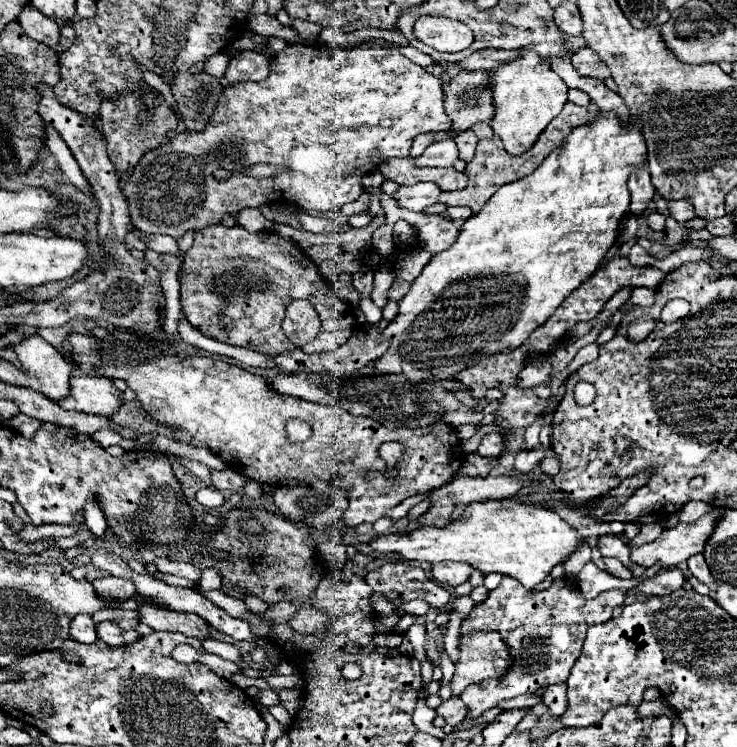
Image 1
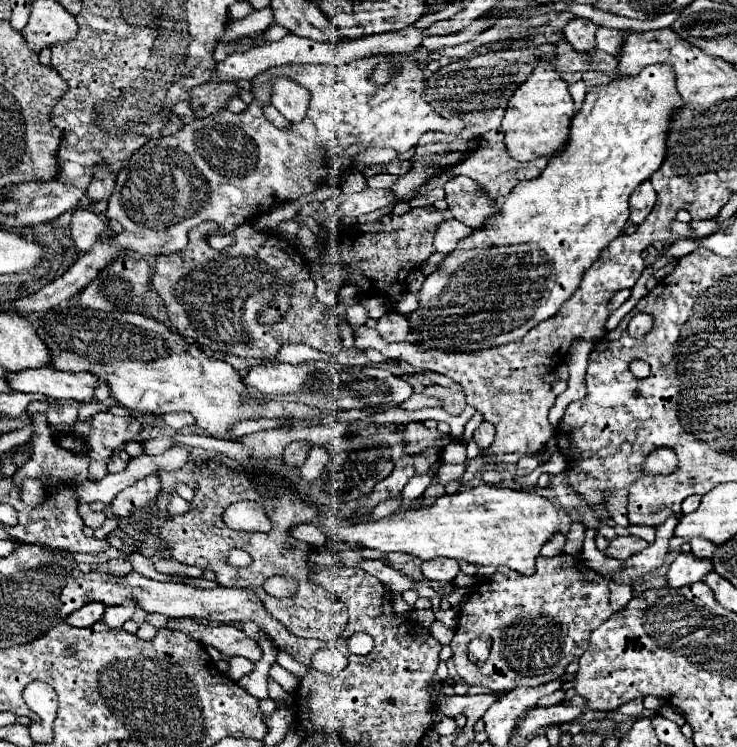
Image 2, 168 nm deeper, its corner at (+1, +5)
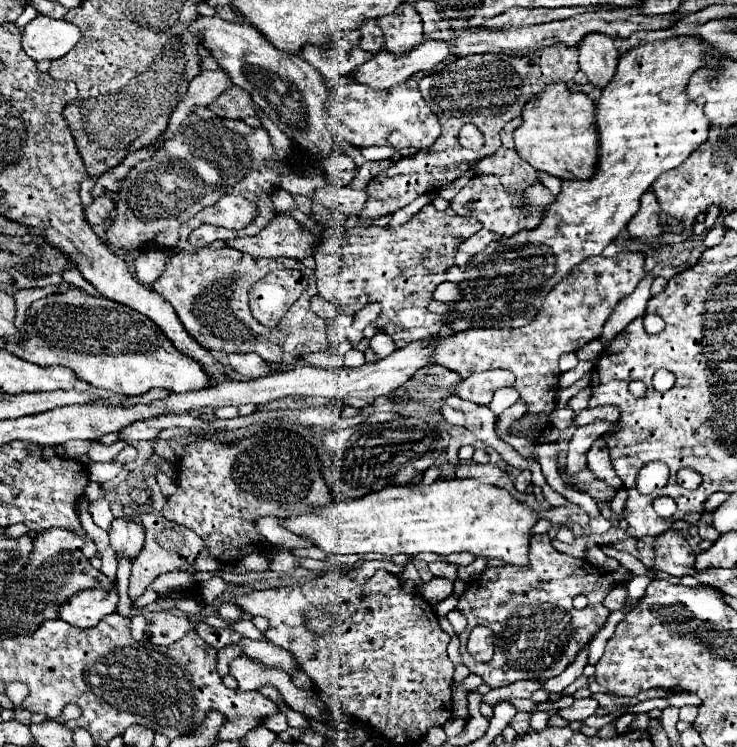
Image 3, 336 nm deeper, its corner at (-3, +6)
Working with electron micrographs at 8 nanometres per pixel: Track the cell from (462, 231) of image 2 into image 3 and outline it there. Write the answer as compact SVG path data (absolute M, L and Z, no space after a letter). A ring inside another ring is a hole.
M483 228L481 232L473 234L467 242L461 242L459 252L465 252L465 254L469 254L469 256L479 254L479 252L483 252L483 250L485 250L485 246L487 246L489 242L493 242L493 240L497 240L497 236L495 236L493 232L489 232L489 230L485 230L485 228Z

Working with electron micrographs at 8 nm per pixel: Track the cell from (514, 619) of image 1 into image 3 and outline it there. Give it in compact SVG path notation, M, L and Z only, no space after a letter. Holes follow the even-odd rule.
M535 534L531 538L527 568L499 566L485 570L469 582L459 600L457 608L467 618L467 628L459 634L463 664L473 674L479 674L491 688L501 688L517 680L545 682L559 676L605 626L611 614L603 605L607 592L616 585L626 584L631 576L625 566L615 572L603 572L583 558L557 552L547 534ZM577 594L589 600L583 610L575 610L571 604ZM475 626L487 626L495 634L495 654L491 662L475 662L465 650L469 632Z

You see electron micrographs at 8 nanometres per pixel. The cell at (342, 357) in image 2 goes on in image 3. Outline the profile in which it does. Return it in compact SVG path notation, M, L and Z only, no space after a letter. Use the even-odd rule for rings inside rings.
M377 334L373 340L371 340L371 348L373 352L377 354L377 360L393 354L393 350L397 350L393 338L389 338L389 334Z

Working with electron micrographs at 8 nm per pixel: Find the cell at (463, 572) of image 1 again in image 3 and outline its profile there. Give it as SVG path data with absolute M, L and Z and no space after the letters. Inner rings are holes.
M431 562L429 570L433 576L437 578L447 578L447 580L455 580L457 578L457 566L449 564L449 562Z

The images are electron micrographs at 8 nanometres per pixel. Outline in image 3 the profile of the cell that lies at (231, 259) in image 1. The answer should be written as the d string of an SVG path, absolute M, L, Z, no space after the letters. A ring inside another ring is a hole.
M225 196L219 202L215 202L211 208L205 208L197 216L193 216L189 222L181 226L179 244L173 248L165 272L161 278L153 282L153 290L161 294L179 316L181 324L189 332L191 338L195 338L203 348L217 350L217 352L257 352L263 360L275 362L275 364L293 364L295 358L309 354L309 352L325 352L329 350L327 340L327 326L325 320L319 318L311 308L309 300L317 294L315 286L315 274L313 270L305 268L299 260L293 258L255 258L247 252L235 250L231 246L225 246L221 250L211 248L197 248L188 240L188 235L199 228L201 224L213 224L223 228L243 228L255 218L253 202L241 198L241 196ZM283 268L297 268L303 274L309 276L309 288L301 294L301 298L293 306L295 316L287 316L283 320L281 328L265 328L261 326L249 310L249 290L253 284L257 284L265 274L273 270Z

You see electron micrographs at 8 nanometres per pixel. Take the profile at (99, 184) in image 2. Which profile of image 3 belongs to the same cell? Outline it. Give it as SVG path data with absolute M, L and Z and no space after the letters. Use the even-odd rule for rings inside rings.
M101 194L101 198L95 198L95 202L85 208L85 218L89 224L101 224L113 214L113 210L115 204L111 194Z

